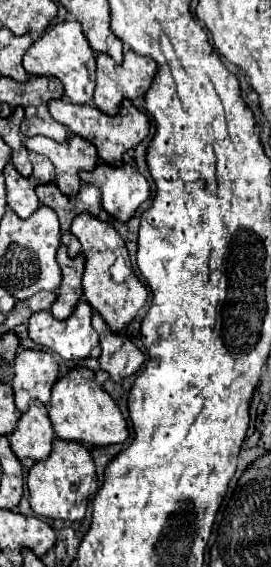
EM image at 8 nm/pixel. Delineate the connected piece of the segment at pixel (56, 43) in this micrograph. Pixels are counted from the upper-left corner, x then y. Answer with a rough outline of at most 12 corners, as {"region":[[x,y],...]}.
{"region":[[76,21],[58,23],[24,55],[30,75],[60,79],[88,105],[96,53]]}

